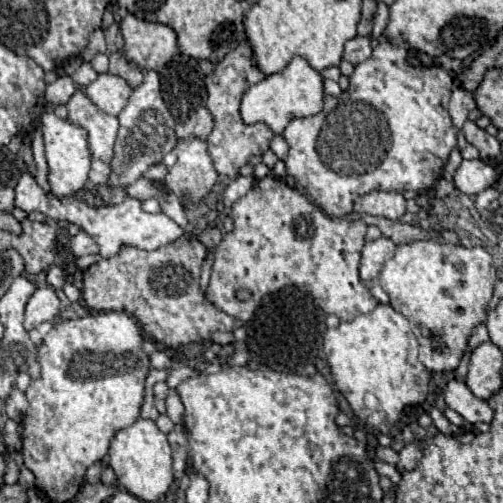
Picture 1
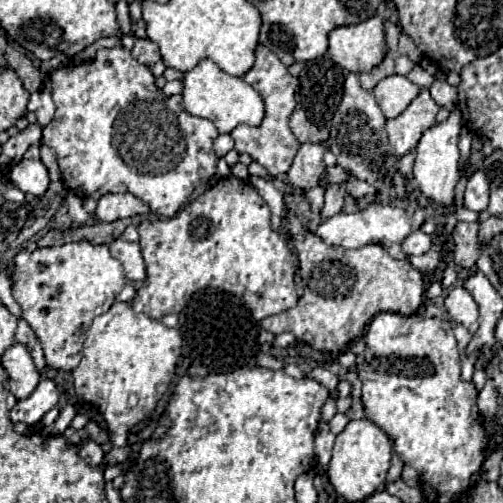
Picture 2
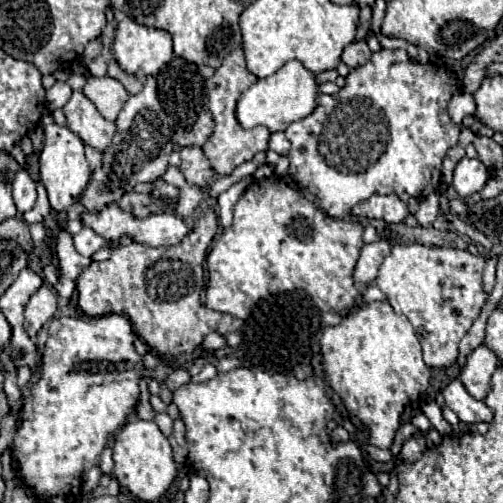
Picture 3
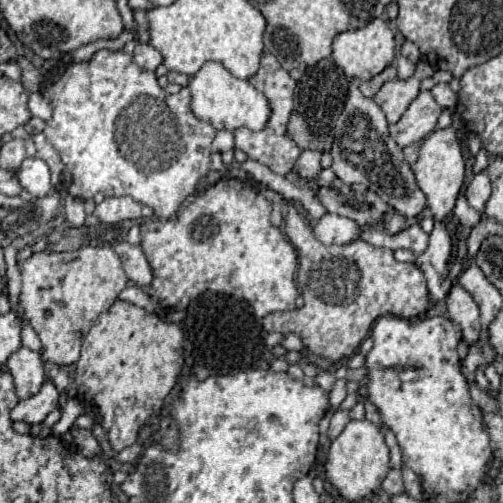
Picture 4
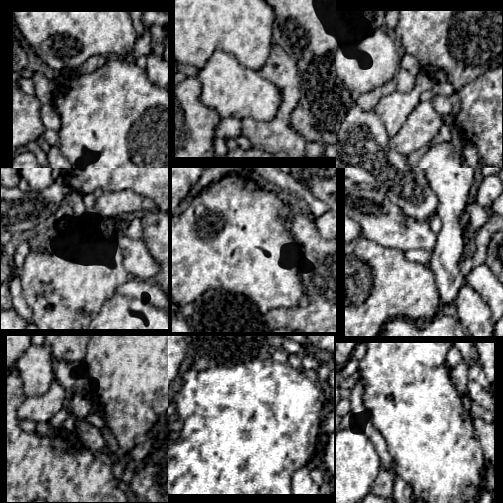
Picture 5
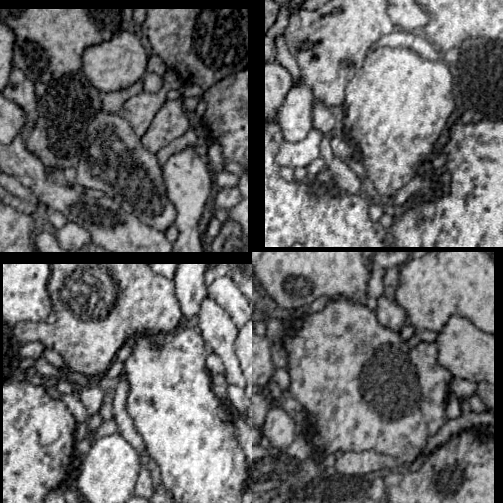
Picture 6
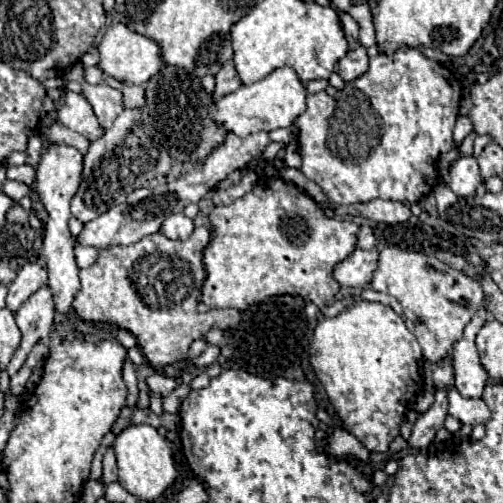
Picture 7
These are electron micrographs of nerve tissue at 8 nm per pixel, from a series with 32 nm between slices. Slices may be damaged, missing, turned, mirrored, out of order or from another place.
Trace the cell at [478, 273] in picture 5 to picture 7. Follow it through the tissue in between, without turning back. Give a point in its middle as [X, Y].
[31, 278]

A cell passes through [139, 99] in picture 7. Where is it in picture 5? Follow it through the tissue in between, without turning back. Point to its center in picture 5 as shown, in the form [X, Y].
[366, 101]

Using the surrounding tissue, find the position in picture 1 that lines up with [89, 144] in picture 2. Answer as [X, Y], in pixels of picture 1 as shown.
[413, 144]

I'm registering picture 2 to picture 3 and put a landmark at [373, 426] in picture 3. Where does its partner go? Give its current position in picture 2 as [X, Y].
[129, 426]

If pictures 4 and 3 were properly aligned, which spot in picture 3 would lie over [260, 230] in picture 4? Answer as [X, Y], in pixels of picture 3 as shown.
[242, 230]

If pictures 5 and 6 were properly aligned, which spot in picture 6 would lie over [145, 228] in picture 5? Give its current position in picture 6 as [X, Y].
[387, 487]

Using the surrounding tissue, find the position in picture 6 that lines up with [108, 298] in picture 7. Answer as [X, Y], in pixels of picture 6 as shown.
[145, 310]

